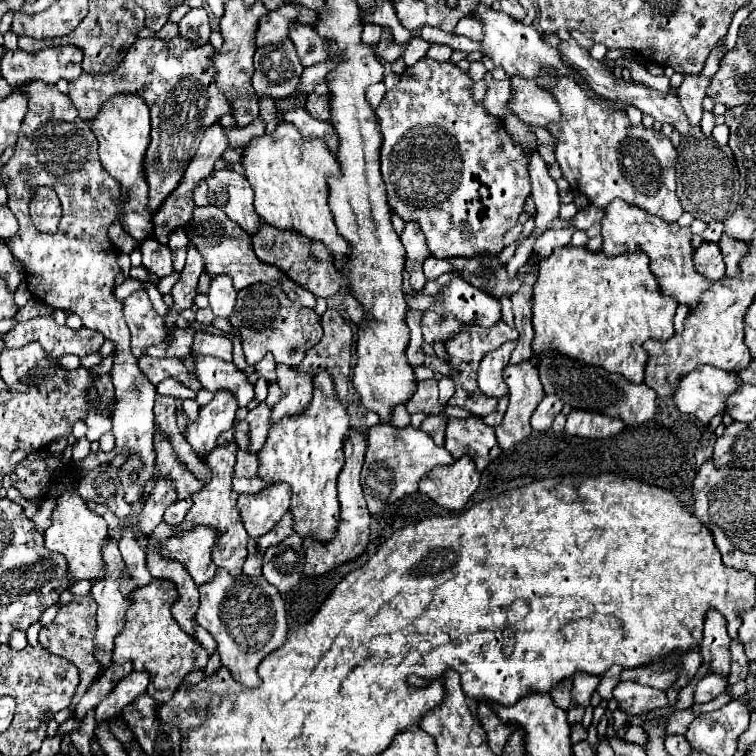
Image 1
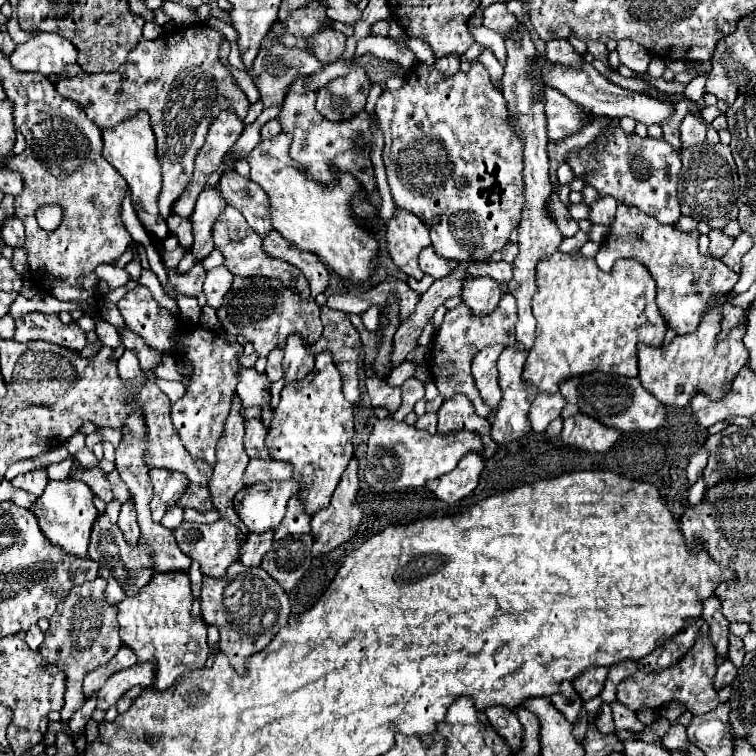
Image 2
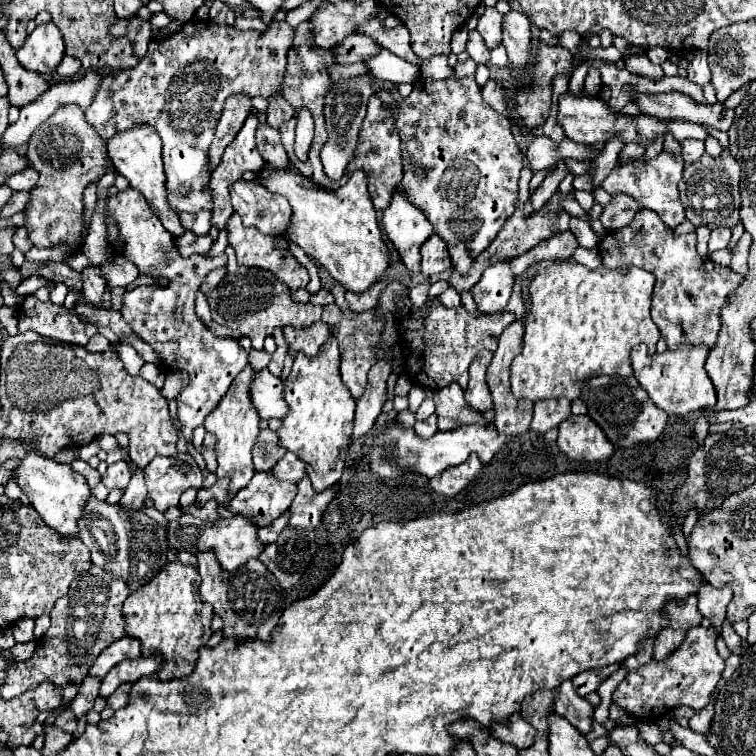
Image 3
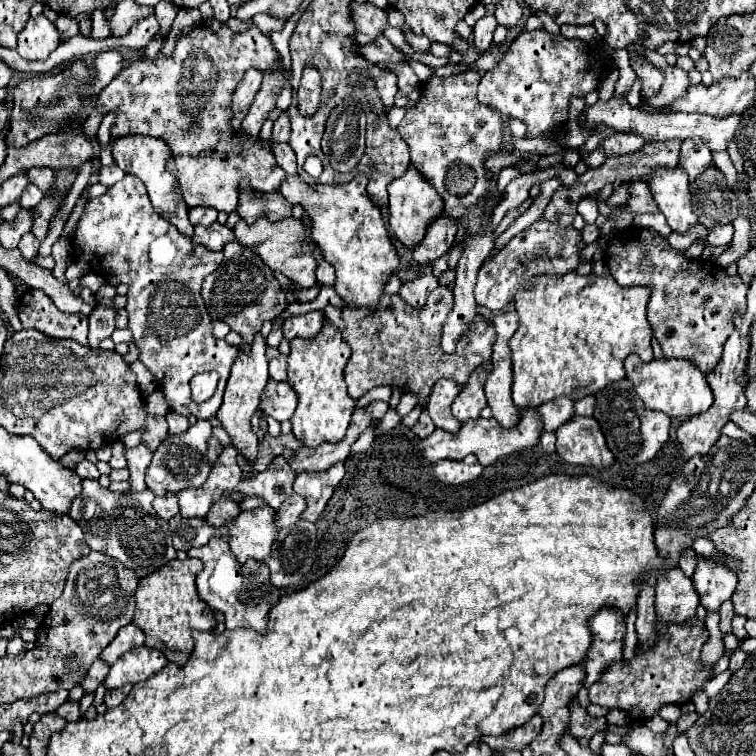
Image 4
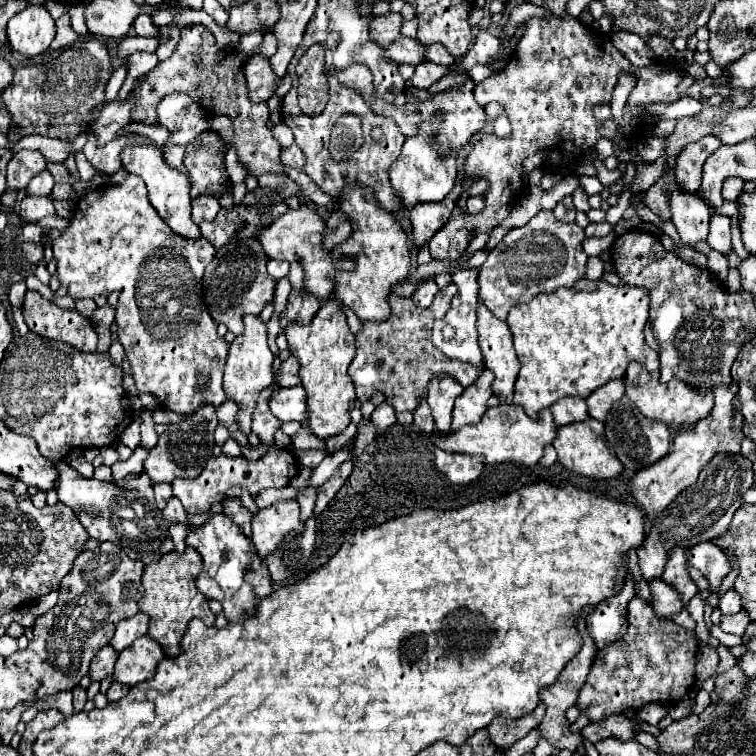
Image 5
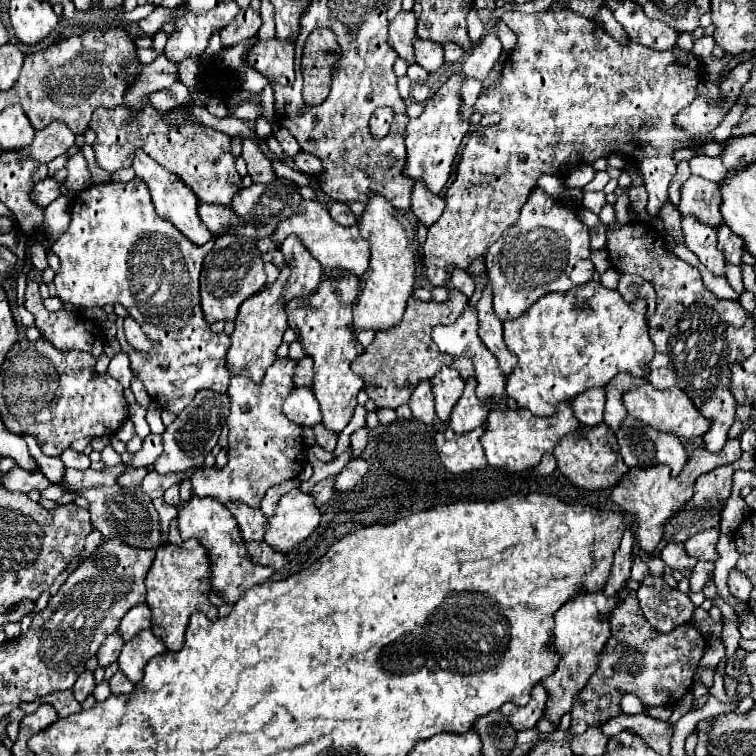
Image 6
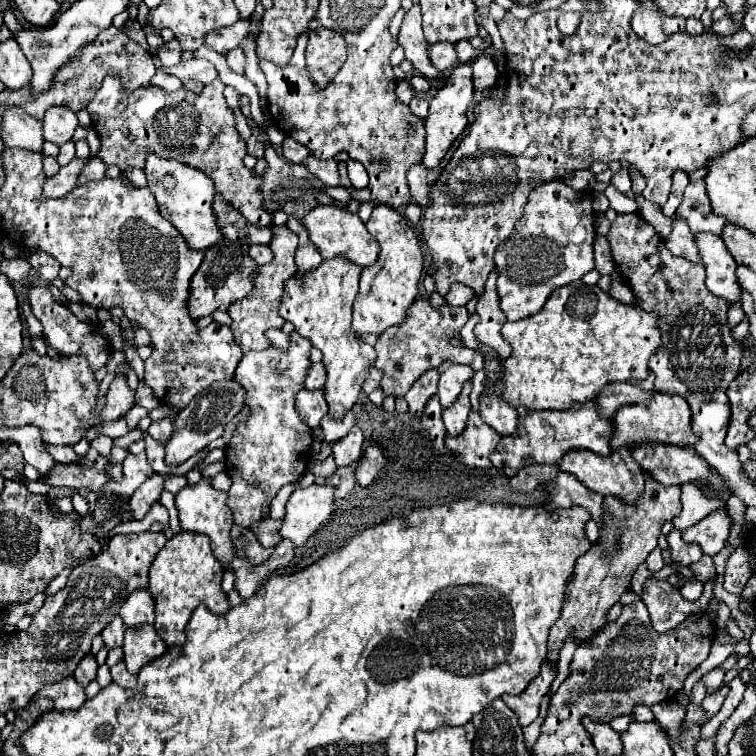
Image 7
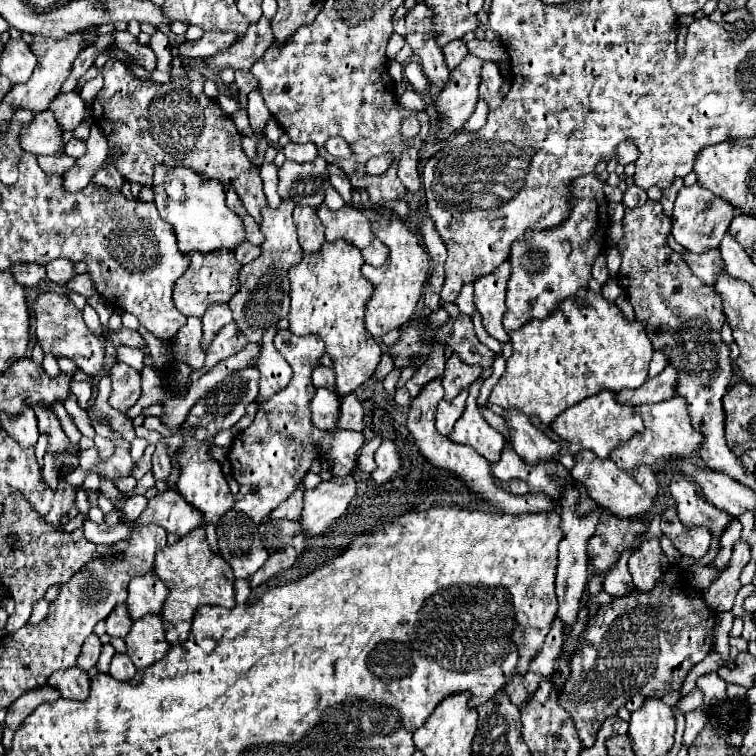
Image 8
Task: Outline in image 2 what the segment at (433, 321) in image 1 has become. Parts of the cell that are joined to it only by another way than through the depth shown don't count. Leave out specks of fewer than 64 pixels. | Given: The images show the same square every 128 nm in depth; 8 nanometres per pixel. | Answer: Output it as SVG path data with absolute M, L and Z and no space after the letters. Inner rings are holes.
M482 276L468 278L462 290L464 304L468 304L472 314L476 316L492 314L502 296L504 296L504 290L500 282L496 282L494 278L482 278Z

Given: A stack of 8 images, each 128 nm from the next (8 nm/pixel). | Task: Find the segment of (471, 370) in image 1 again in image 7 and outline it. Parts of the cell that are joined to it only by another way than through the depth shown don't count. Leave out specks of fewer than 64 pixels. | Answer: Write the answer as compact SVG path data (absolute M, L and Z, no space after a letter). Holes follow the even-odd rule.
M416 300L410 308L408 308L408 316L402 324L396 324L392 328L388 328L376 342L374 350L378 354L376 358L376 368L384 370L384 378L380 382L380 386L384 388L384 394L396 394L396 396L404 396L408 392L408 388L430 368L440 366L444 360L452 360L458 364L468 364L474 370L482 370L484 368L484 356L476 350L470 350L466 346L454 346L448 344L448 340L452 336L460 334L460 328L464 328L466 320L468 320L468 310L464 306L442 306L440 310L432 308L428 300Z

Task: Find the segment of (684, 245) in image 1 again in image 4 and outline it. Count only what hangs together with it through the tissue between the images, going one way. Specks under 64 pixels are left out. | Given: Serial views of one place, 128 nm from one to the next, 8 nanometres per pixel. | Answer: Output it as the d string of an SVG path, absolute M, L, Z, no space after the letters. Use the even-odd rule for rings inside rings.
M638 227L631 229L631 232L620 233L620 237L616 235L616 242L608 244L604 260L612 278L622 286L648 286L652 290L648 302L648 322L654 330L654 338L662 346L664 358L686 358L702 374L708 374L712 366L720 362L724 340L732 334L732 316L736 316L736 312L744 312L746 304L748 284L744 284L740 276L728 276L718 264L704 262L702 266L698 260L688 260L682 252L670 248L665 237L656 231L640 230Z

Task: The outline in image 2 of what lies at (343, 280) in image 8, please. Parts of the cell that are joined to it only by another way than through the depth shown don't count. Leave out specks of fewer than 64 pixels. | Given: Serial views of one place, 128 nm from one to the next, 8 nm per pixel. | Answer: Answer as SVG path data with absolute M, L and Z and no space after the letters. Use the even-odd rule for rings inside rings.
M320 352L320 356L316 356L312 380L300 380L296 388L282 390L268 428L266 444L274 460L292 462L292 476L300 484L298 496L302 498L308 514L318 512L330 502L344 468L352 460L352 436L354 406L342 394L342 378L332 356L328 356L328 352Z

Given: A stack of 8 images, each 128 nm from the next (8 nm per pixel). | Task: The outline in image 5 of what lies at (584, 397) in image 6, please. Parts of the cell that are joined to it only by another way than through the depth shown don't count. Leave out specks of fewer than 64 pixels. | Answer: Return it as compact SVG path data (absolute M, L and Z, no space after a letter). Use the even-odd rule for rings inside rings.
M562 398L552 406L552 414L558 426L566 426L572 422L584 422L590 418L586 398Z

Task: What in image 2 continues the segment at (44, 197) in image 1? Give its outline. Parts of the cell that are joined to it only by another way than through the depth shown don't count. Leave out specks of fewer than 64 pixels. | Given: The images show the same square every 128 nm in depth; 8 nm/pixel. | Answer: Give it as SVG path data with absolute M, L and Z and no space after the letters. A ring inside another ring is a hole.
M54 204L40 206L38 212L36 212L36 218L38 218L40 228L54 230L60 224L60 220L62 220L62 210L60 210L60 206L54 206Z

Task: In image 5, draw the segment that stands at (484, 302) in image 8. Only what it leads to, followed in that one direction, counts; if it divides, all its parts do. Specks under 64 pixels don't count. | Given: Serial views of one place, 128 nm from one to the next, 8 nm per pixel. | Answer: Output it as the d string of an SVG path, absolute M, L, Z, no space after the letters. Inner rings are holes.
M478 302L478 336L486 368L494 372L492 390L502 402L512 402L514 380L518 376L518 360L512 346L512 334L506 322L496 320L486 304Z

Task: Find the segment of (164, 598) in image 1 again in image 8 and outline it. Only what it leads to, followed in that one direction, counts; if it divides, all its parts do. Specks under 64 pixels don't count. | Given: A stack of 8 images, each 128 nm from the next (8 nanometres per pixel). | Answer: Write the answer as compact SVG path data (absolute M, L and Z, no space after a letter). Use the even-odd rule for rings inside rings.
M202 526L190 532L188 536L182 536L176 544L156 552L154 572L170 590L166 604L162 608L162 620L164 620L166 640L172 646L186 642L190 634L190 624L198 606L202 604L214 604L224 608L236 606L236 600L234 600L236 578L232 576L232 568L228 568L228 562L220 554L210 550L206 542L206 532Z

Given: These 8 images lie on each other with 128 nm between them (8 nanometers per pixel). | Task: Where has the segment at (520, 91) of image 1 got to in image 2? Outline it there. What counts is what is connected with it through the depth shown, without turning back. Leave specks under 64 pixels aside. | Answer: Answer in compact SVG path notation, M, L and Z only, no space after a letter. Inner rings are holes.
M544 88L544 104L546 104L546 120L548 120L548 138L552 142L564 140L582 130L584 116L590 116L580 108L580 104L568 100L562 92L554 88Z

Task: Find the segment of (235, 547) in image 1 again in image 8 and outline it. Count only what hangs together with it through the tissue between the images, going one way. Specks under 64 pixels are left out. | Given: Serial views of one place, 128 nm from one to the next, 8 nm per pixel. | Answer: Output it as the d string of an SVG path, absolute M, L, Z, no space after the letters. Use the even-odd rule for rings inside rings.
M284 198L278 208L270 208L270 206L264 208L264 212L262 212L264 220L260 224L260 230L264 234L264 242L260 246L262 252L258 258L254 258L246 266L242 266L240 276L238 276L240 290L228 302L230 310L234 314L234 322L246 334L246 338L250 342L260 342L262 334L270 326L276 326L282 318L288 316L288 308L290 308L288 270L290 270L290 266L298 264L300 258L304 256L304 252L300 252L300 244L296 240L296 226L292 222L292 210L294 210L292 200L284 200Z

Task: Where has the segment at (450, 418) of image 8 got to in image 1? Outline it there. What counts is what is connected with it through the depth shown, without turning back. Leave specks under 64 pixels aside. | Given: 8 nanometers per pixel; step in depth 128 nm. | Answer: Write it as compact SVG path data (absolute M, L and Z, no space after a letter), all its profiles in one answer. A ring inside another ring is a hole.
M506 342L500 348L488 352L484 360L480 362L478 368L478 388L490 396L490 398L500 398L508 394L508 386L502 380L502 370L510 360L510 352L514 350L516 342Z

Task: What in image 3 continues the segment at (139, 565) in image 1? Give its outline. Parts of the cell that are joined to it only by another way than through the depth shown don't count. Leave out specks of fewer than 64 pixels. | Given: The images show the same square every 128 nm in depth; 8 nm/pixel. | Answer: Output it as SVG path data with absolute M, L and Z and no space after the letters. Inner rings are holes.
M136 466L136 472L132 472L130 484L124 490L124 496L120 500L126 506L134 506L134 508L144 506L144 500L146 500L146 484L144 484L144 474L142 474L142 468L140 466Z

